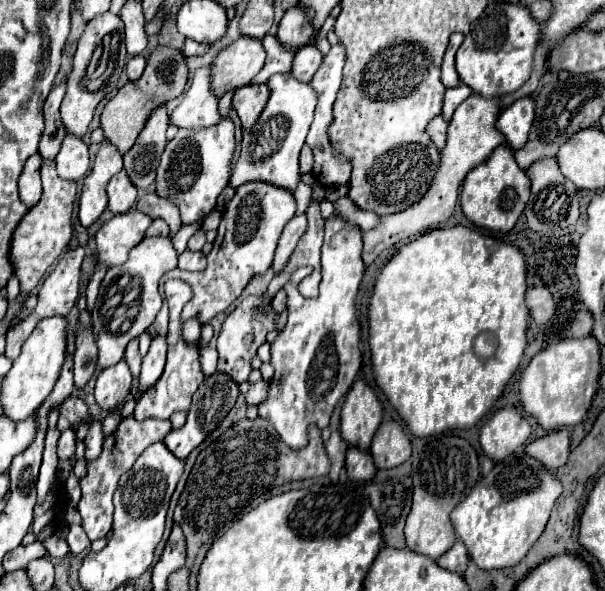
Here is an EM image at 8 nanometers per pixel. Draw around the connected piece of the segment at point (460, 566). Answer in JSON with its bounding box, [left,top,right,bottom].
[436,540,468,574]

